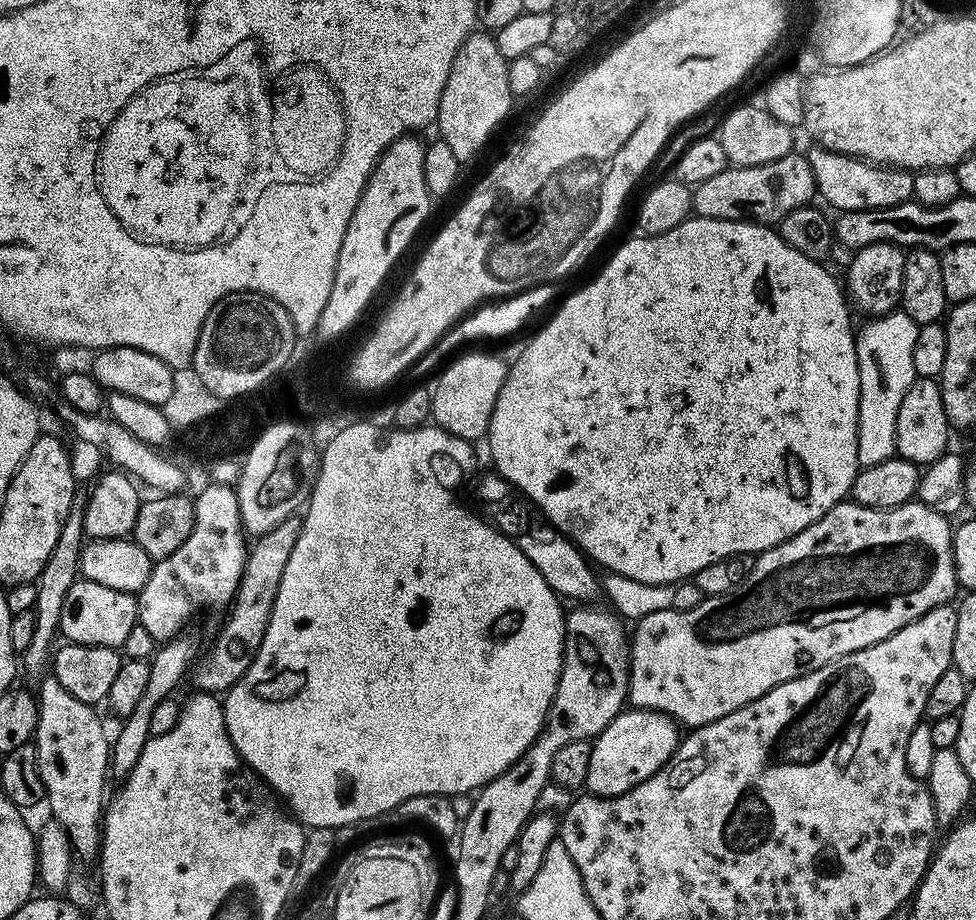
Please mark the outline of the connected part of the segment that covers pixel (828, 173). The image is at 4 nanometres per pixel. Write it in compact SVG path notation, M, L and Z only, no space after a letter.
M812 146L806 157L814 170L819 199L825 200L837 213L854 210L878 210L886 206L907 204L912 200L913 173L902 168L869 164L855 156L843 156L819 146Z

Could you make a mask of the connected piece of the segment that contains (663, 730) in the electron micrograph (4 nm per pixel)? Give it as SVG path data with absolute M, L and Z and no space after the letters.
M629 707L622 710L612 721L593 739L590 754L590 770L586 773L584 788L594 796L621 796L646 778L652 777L668 764L669 758L676 753L676 747L682 739L681 725L677 724L665 712L655 712L645 708Z

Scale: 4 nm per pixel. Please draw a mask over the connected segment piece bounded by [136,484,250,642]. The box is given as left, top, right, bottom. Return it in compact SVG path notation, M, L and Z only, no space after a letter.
M212 484L194 498L194 503L196 525L190 538L186 538L170 558L153 563L146 586L142 586L136 596L138 622L157 642L181 635L192 616L199 612L227 609L236 599L244 564L248 561L250 544L240 517L235 487Z

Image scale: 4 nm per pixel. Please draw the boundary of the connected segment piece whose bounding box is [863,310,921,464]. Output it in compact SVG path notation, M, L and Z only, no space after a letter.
M901 310L886 312L869 320L872 321L867 321L863 327L868 331L868 334L870 334L870 340L872 340L872 352L874 352L874 362L878 360L878 368L880 368L880 382L878 382L878 386L872 388L872 390L878 388L878 392L872 392L872 394L876 394L876 402L874 402L874 408L872 408L872 424L870 424L872 458L874 458L874 462L877 464L883 460L893 459L896 450L894 426L898 422L898 406L902 406L902 398L906 398L906 390L910 390L910 386L918 378L914 370L913 353L914 342L918 339L921 325L916 324L913 318L910 318L909 314L906 314Z

